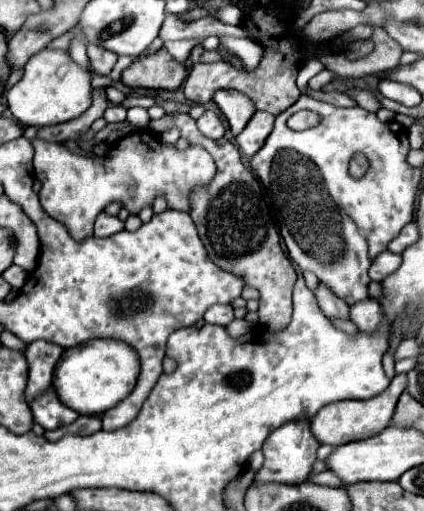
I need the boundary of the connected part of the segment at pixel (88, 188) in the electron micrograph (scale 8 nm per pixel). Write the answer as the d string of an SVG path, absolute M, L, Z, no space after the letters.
M149 130L131 132L121 138L107 156L103 158L85 158L71 154L63 144L51 144L35 138L35 176L43 182L39 192L41 206L45 212L59 220L75 240L85 240L93 236L93 224L99 212L107 204L119 200L131 214L155 200L155 196L165 194L169 208L189 210L189 194L197 184L211 182L215 174L213 158L199 146L191 146L185 152L179 152L173 144L161 144L153 140Z

